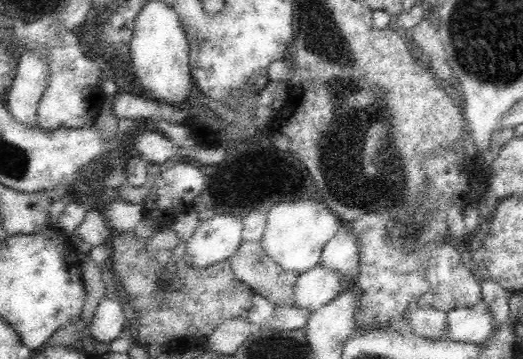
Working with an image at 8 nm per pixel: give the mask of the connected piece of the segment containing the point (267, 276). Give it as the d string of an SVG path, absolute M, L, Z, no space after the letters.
M243 241L230 260L235 278L249 285L275 306L293 305L293 286L298 274L281 268L263 250L260 242Z

